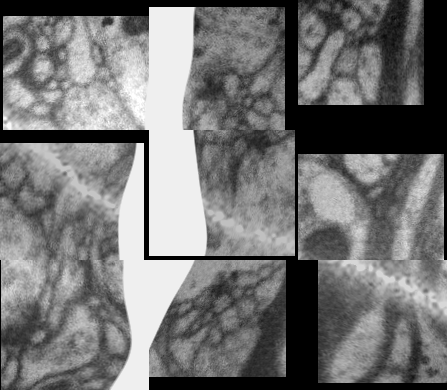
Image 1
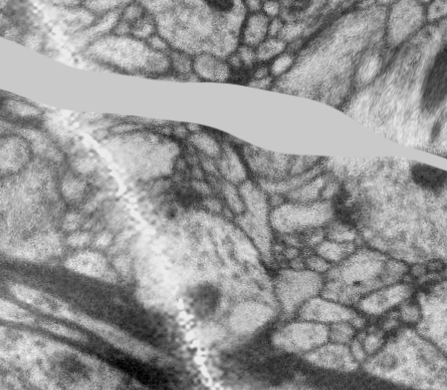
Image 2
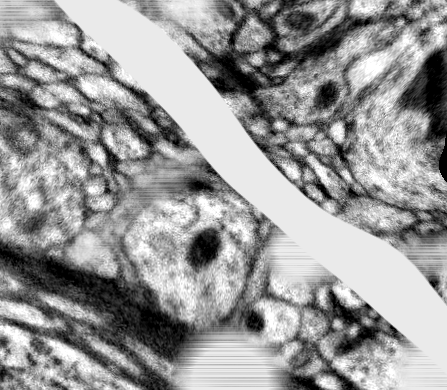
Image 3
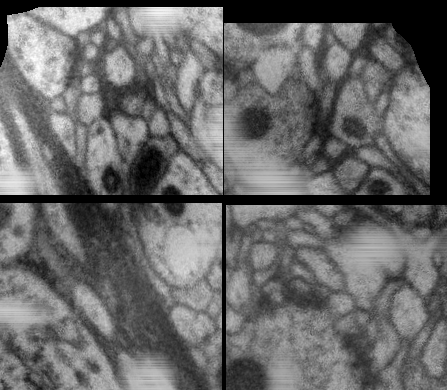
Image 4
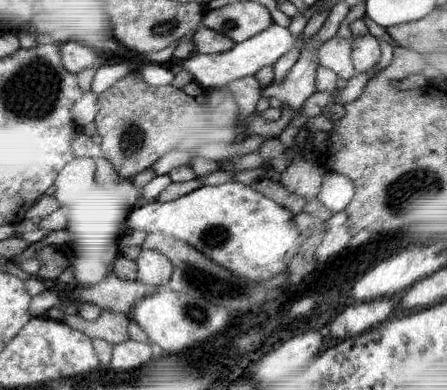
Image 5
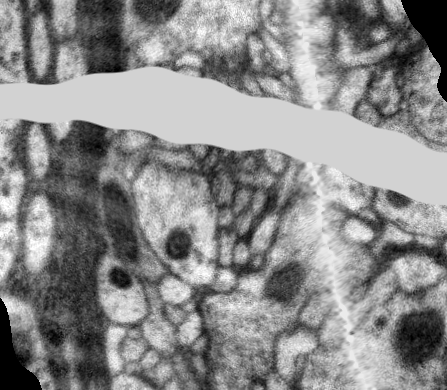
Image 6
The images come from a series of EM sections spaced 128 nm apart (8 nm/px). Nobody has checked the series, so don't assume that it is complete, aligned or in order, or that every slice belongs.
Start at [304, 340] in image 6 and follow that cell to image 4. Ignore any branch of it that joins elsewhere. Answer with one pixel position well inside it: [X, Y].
[185, 87]

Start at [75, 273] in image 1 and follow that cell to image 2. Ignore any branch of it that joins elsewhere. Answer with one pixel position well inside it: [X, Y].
[132, 54]

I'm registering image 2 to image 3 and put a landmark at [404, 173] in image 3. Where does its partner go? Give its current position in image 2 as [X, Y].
[435, 216]

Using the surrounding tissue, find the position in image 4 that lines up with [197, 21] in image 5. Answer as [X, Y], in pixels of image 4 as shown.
[372, 157]

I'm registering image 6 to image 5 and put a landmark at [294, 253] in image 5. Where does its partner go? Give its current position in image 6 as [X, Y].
[133, 176]

